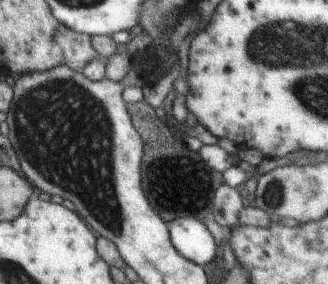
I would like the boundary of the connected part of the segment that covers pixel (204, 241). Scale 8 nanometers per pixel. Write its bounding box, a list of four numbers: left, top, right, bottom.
[168,217,216,265]

